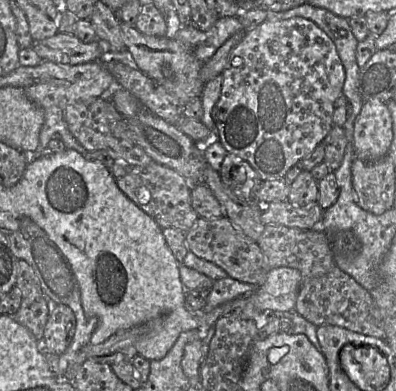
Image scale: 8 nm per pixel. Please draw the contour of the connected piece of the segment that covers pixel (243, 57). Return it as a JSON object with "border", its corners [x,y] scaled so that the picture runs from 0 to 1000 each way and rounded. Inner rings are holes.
{"border":[[[765,43],[669,51],[619,79],[553,192],[561,220],[535,281],[543,315],[538,350],[573,391],[621,412],[659,460],[712,455],[737,425],[785,394],[836,332],[843,261],[864,243],[869,171],[836,100],[795,59]]]}

